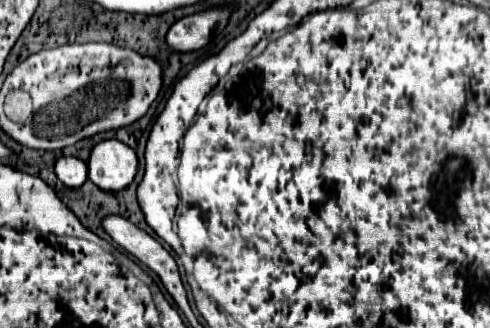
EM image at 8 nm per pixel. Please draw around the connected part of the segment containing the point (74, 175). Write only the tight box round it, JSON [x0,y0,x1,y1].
[54,156,88,188]

